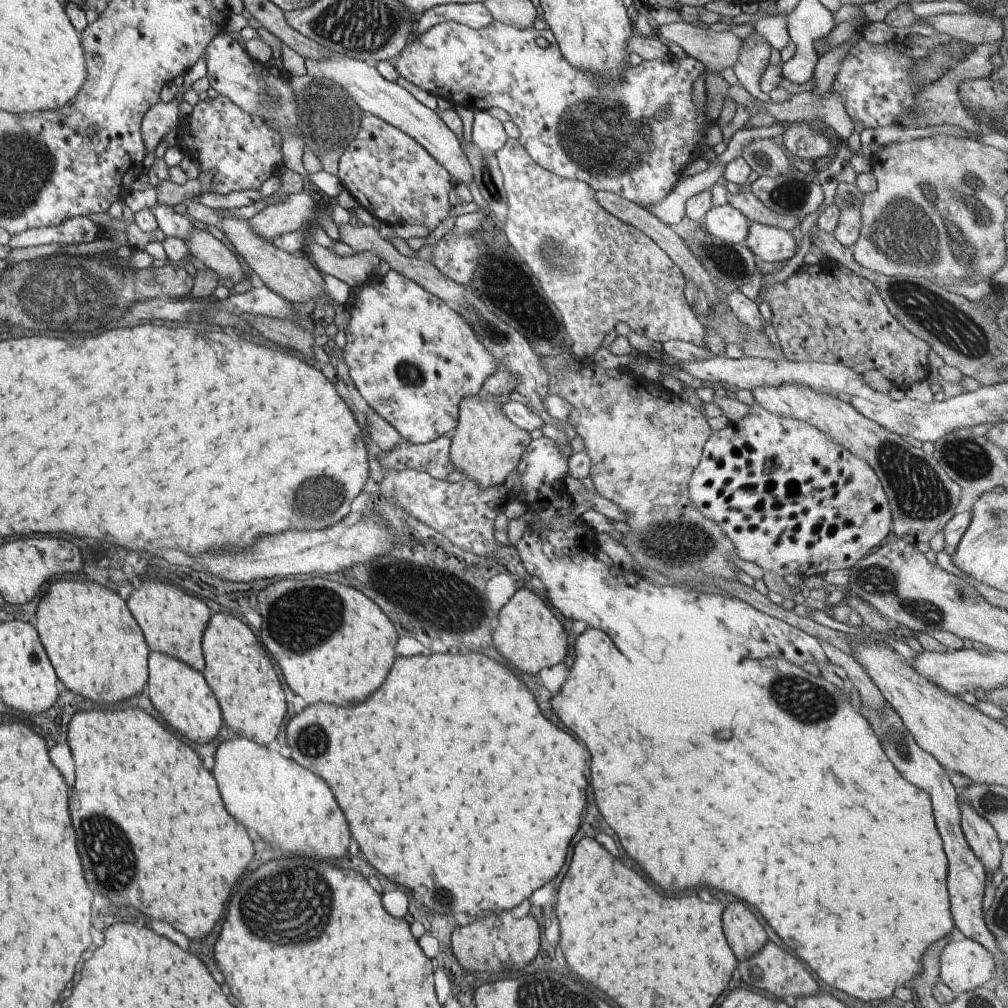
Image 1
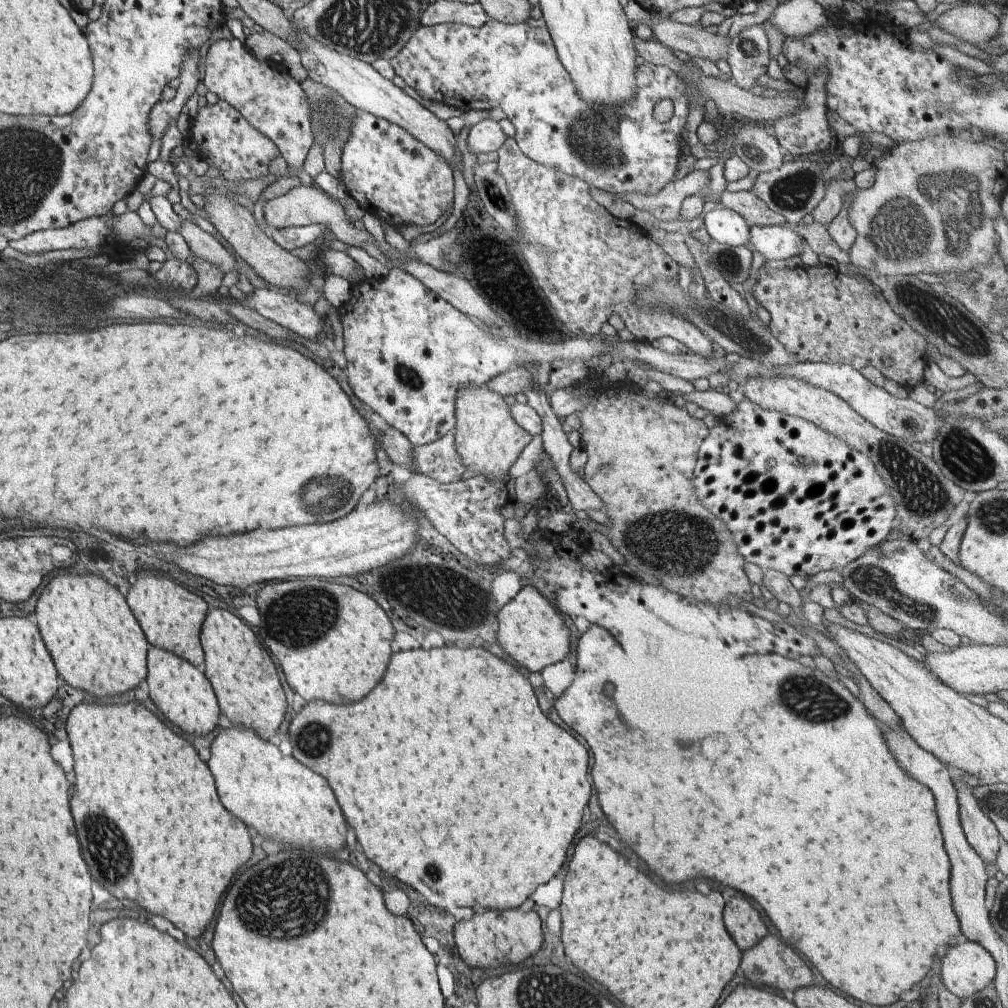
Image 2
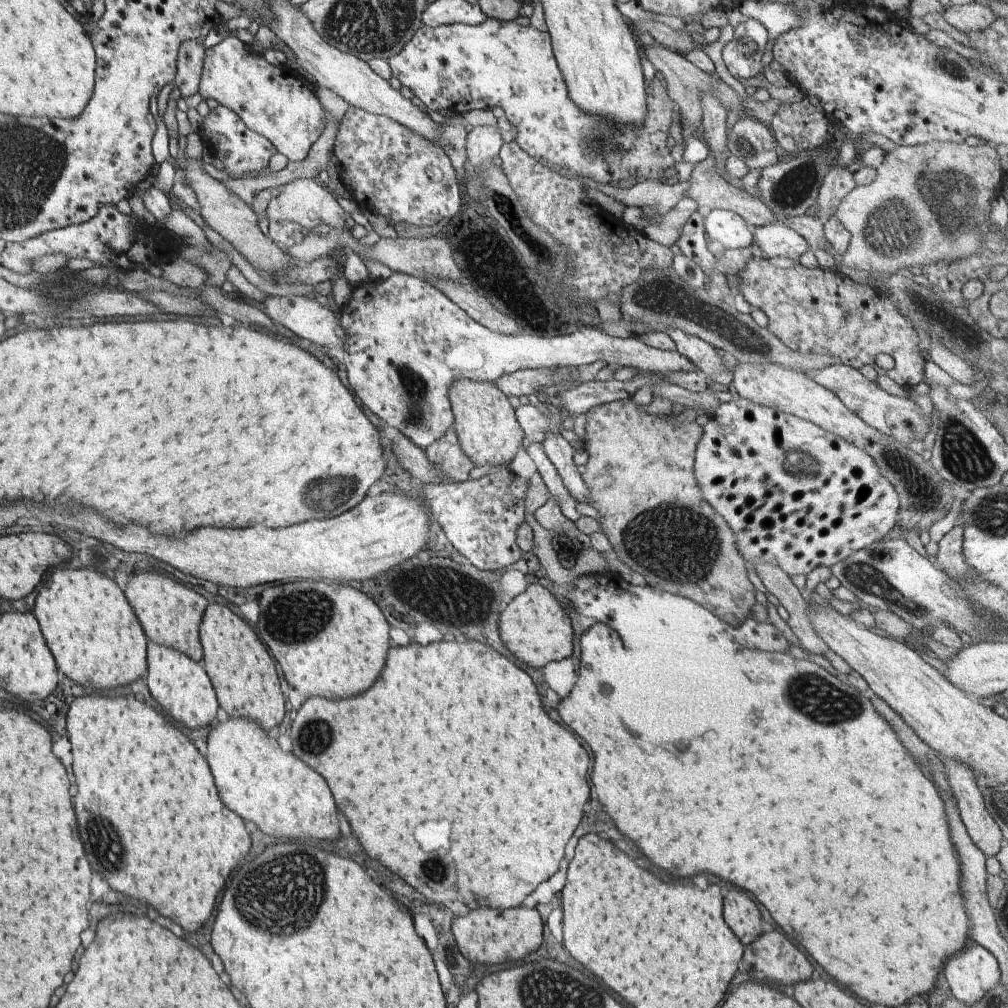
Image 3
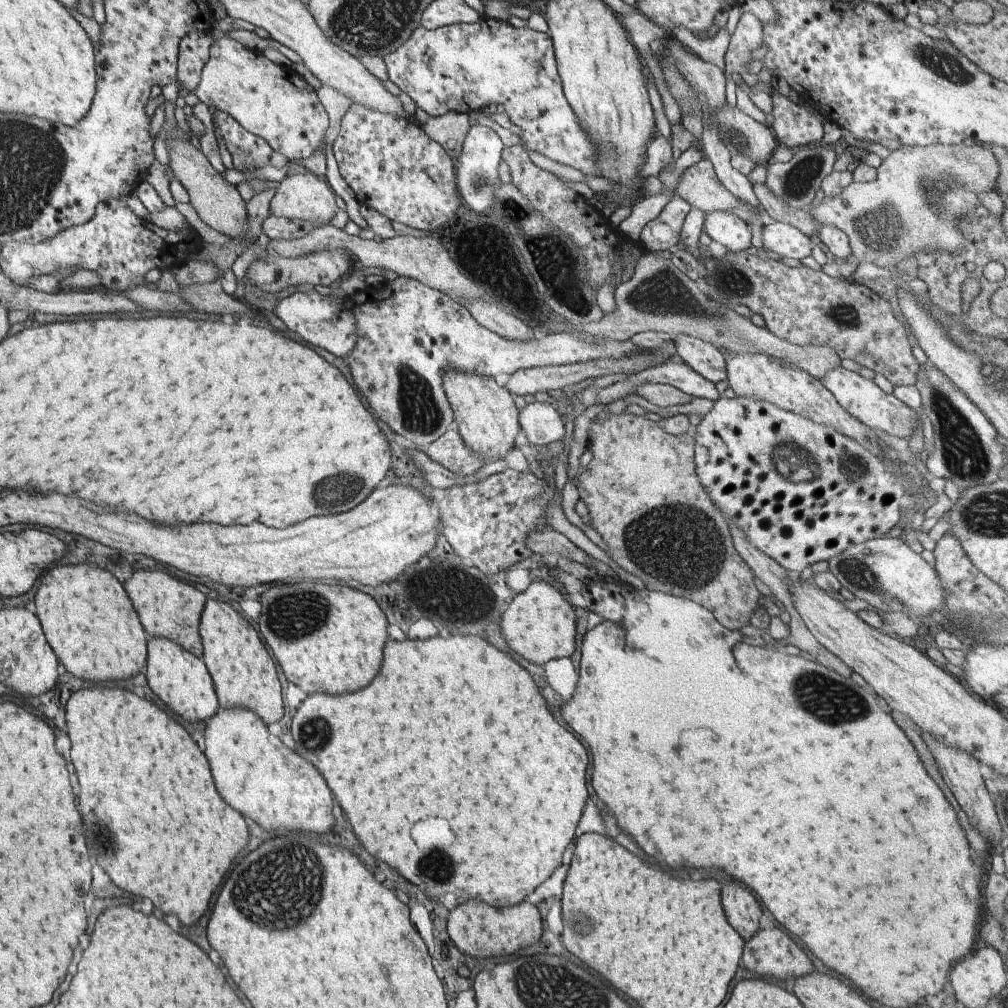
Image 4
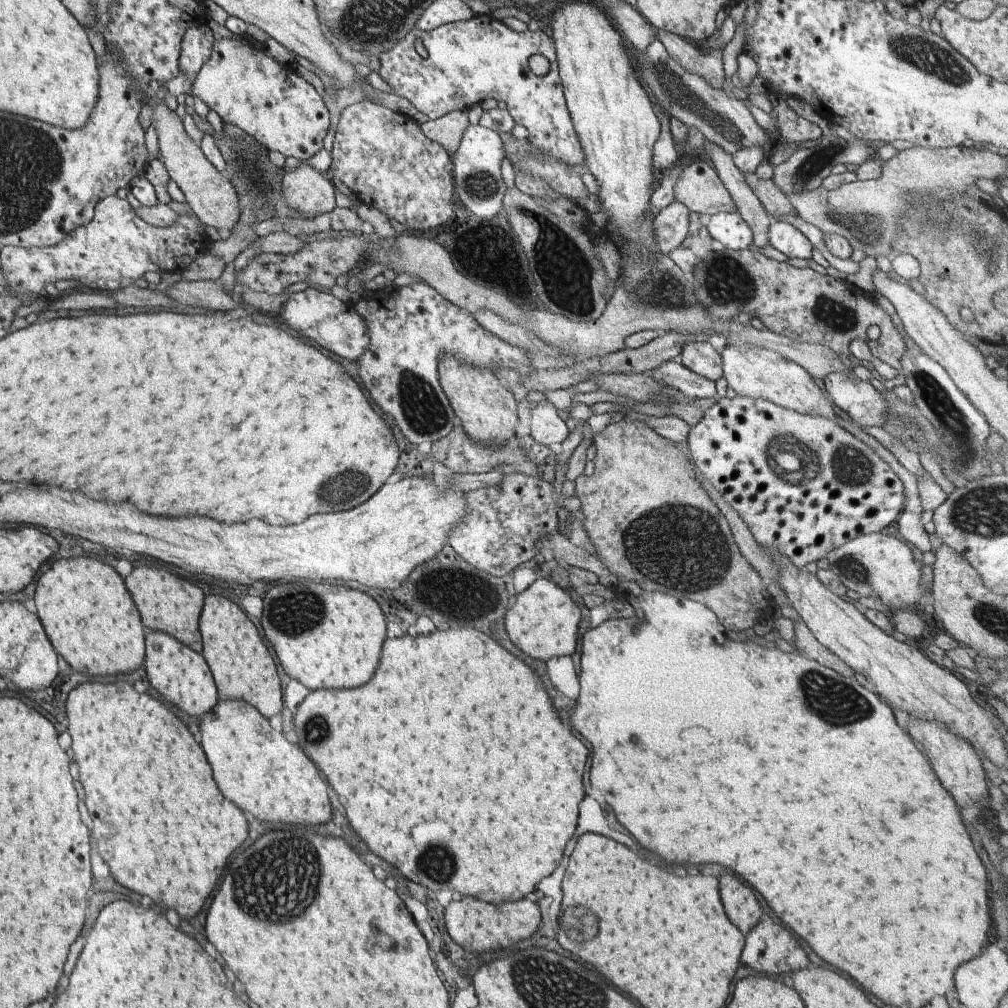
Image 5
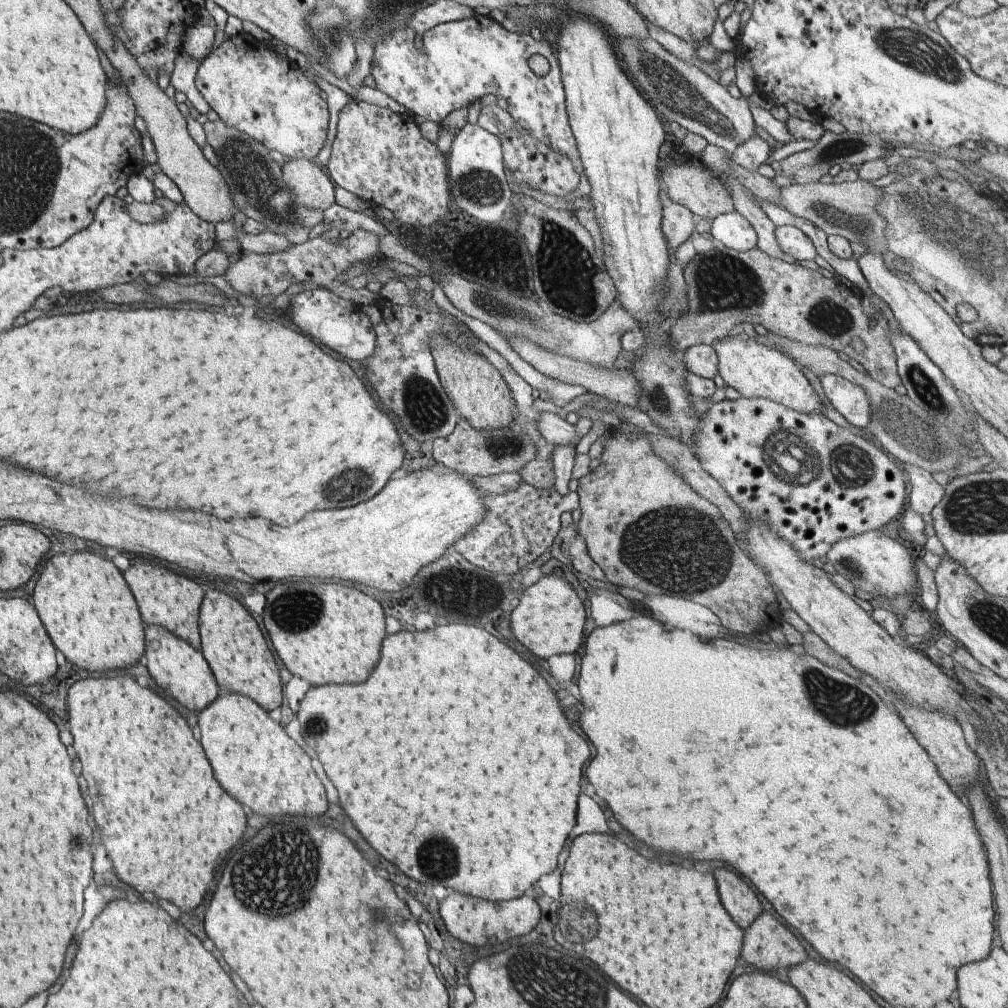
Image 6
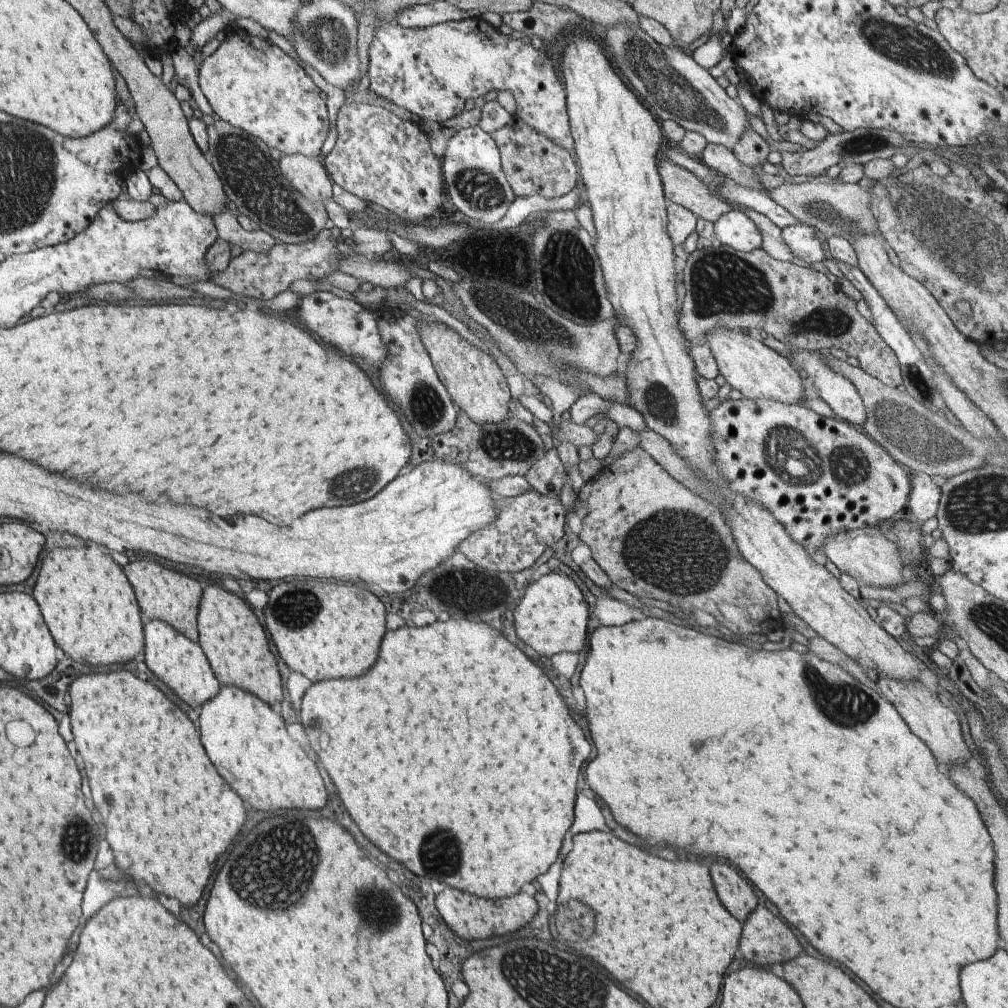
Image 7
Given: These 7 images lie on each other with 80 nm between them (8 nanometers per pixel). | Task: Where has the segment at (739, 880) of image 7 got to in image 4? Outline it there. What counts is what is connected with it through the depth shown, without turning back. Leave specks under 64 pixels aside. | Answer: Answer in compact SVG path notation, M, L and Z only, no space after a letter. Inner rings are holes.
M726 882L721 890L727 921L745 942L750 940L760 930L760 904L740 882Z

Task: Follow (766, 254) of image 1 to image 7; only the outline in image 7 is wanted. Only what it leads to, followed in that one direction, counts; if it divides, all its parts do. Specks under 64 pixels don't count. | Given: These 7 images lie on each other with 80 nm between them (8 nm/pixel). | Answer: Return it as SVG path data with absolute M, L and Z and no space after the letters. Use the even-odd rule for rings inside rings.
M804 222L790 225L781 229L781 237L792 251L792 254L806 264L814 264L825 258L821 245L822 234Z

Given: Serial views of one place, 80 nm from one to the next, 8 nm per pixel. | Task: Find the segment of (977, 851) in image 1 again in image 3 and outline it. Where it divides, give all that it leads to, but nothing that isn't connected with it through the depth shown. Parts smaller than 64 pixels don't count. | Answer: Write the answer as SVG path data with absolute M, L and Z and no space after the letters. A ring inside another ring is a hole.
M940 757L947 770L947 779L950 783L953 797L959 808L959 815L966 827L968 836L972 842L985 854L986 858L996 856L1001 849L1003 834L1000 827L994 822L994 819L987 813L986 805L981 793L981 789L976 785L975 777L977 776L969 766L954 759Z

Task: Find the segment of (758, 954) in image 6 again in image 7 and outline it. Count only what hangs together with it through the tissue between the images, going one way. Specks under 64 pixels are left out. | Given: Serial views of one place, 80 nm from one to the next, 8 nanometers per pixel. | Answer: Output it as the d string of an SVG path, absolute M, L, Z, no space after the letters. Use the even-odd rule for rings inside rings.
M760 904L743 924L739 945L742 956L748 962L764 968L772 967L776 963L788 963L796 959L804 950L790 927L790 925L784 924L778 916L774 916L764 904Z

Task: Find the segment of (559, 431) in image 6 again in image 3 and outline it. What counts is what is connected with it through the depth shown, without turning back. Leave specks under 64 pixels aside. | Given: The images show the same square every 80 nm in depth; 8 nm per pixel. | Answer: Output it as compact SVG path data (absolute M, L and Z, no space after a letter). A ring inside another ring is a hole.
M530 403L515 408L517 421L525 432L527 443L542 443L548 433L559 431L564 415L554 409L550 413L550 416L546 416Z

